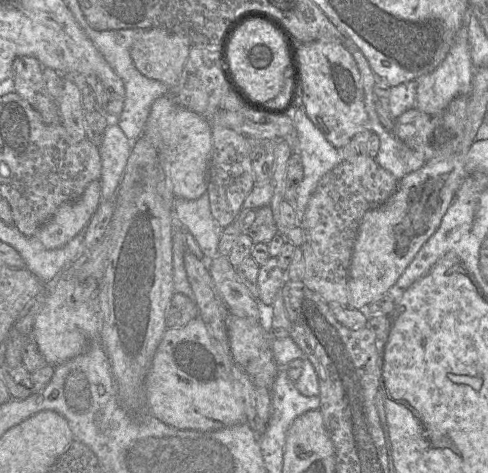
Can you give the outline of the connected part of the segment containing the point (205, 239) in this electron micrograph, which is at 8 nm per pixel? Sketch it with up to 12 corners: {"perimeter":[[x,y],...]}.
{"perimeter":[[207,191],[175,197],[173,213],[194,236],[206,260],[218,255],[223,228]]}

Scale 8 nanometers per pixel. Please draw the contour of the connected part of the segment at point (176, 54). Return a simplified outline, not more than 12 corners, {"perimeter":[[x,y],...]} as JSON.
{"perimeter":[[163,28],[144,29],[131,57],[141,74],[179,82],[191,44]]}

